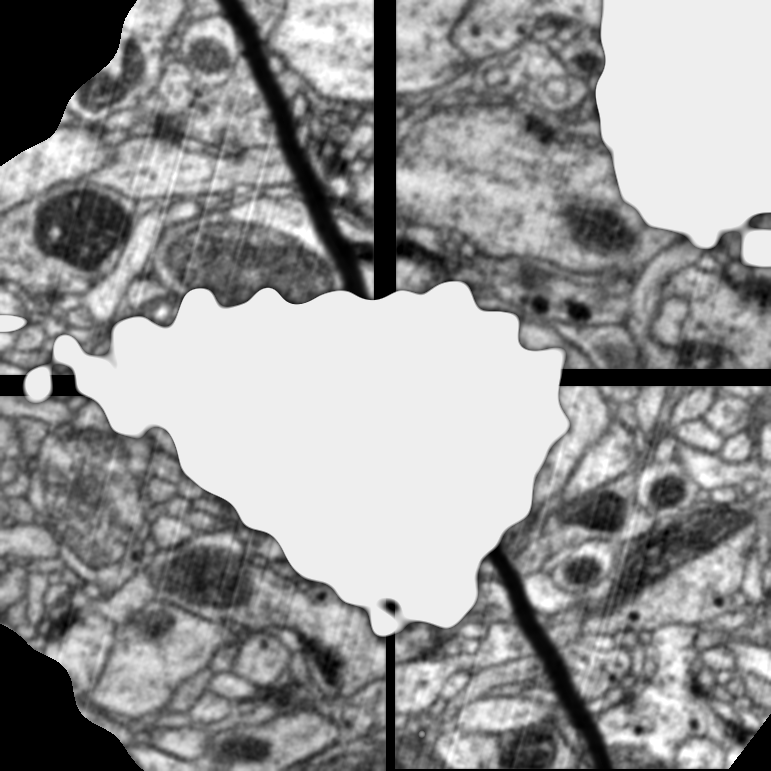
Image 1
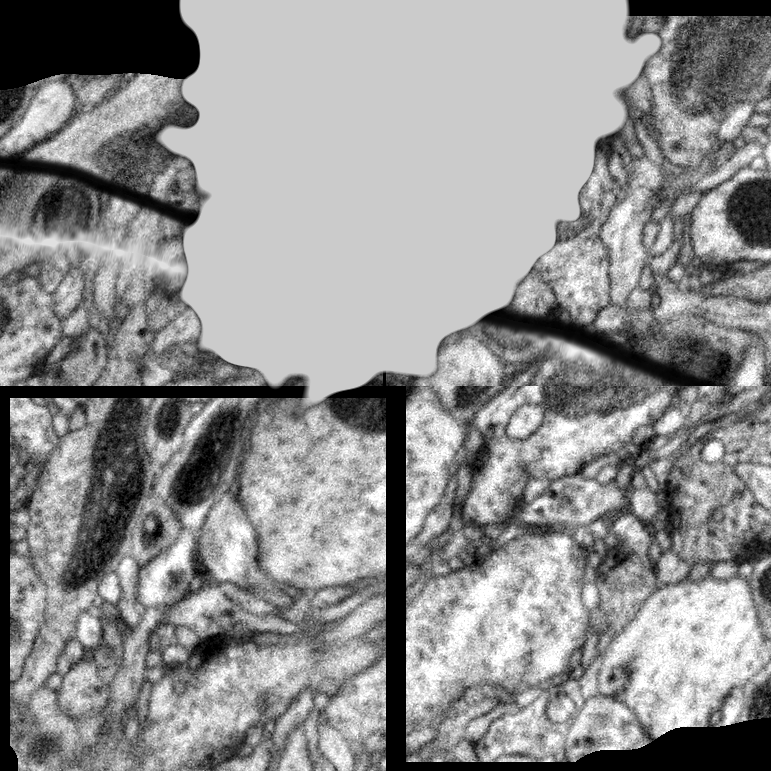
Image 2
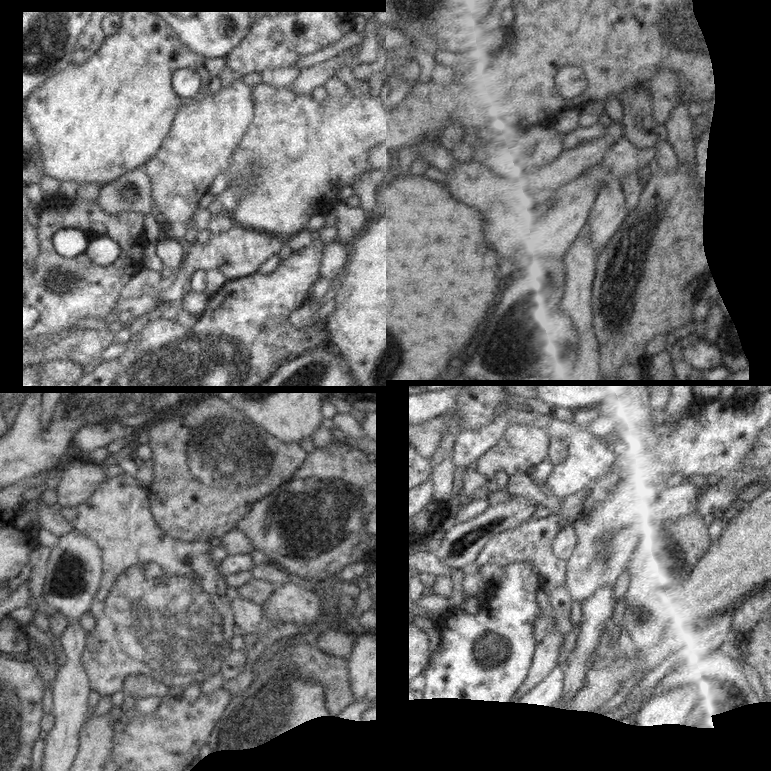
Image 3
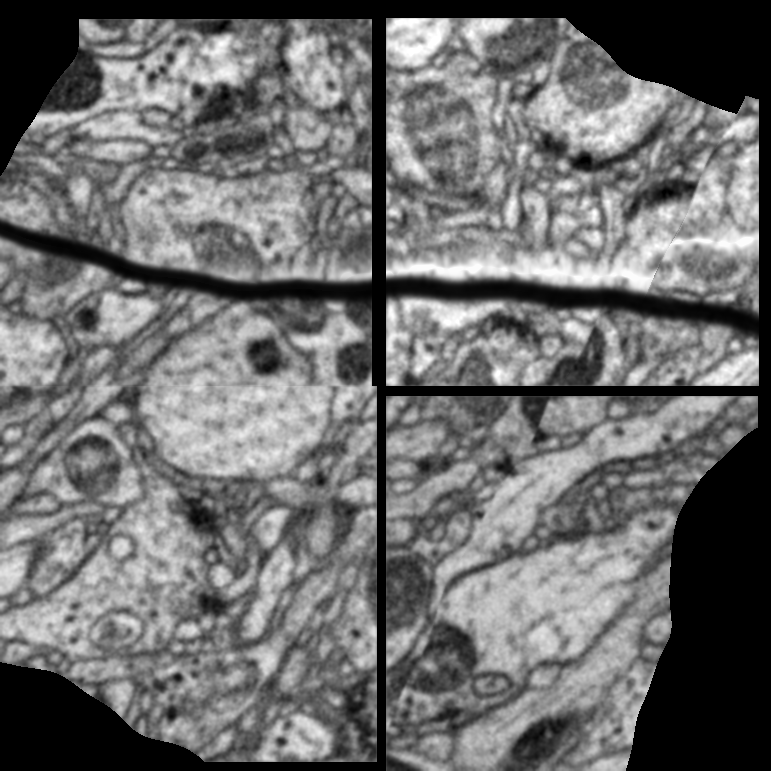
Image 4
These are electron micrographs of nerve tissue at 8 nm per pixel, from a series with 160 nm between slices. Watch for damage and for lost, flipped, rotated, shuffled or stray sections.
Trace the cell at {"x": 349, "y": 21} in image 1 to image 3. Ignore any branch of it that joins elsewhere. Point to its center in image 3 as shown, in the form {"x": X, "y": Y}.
{"x": 95, "y": 120}

